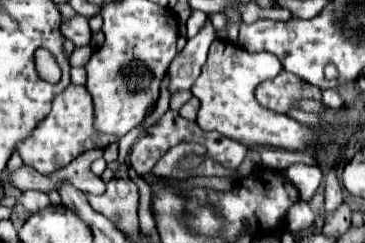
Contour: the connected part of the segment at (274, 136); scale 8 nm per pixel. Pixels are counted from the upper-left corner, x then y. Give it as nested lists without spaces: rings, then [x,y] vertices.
[[[215,40],[209,48],[209,58],[201,70],[201,76],[195,80],[191,92],[199,98],[201,108],[197,114],[197,124],[203,130],[217,130],[223,136],[239,140],[247,146],[271,144],[275,148],[297,150],[307,146],[313,138],[313,132],[303,124],[287,118],[285,114],[275,114],[269,108],[263,108],[255,100],[255,86],[263,80],[275,78],[281,72],[277,56],[269,52],[247,52],[229,40]]]

